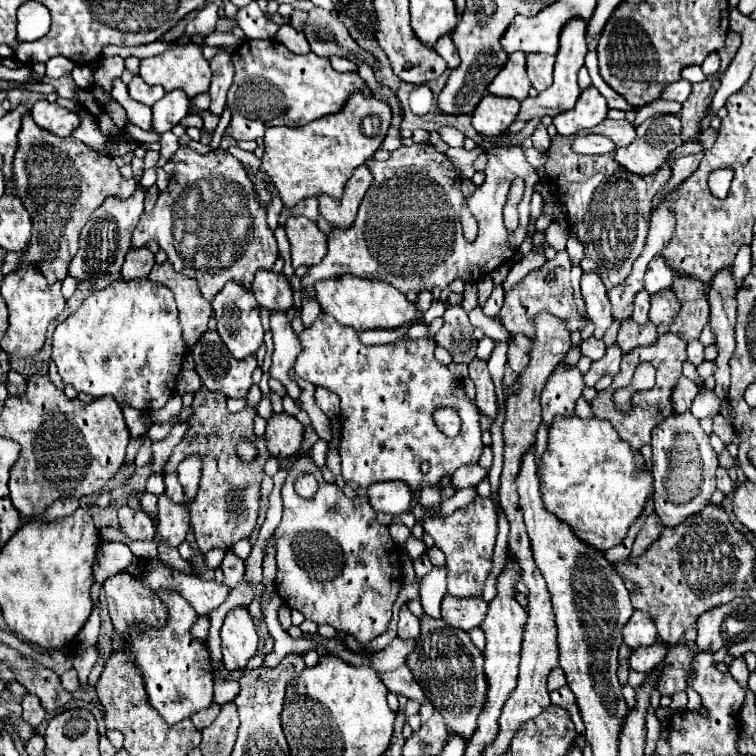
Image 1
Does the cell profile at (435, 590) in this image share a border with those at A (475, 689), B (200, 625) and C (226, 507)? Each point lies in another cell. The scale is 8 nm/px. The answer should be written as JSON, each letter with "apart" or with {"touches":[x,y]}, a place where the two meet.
{"A":{"touches":[431,617]},"B":"apart","C":"apart"}

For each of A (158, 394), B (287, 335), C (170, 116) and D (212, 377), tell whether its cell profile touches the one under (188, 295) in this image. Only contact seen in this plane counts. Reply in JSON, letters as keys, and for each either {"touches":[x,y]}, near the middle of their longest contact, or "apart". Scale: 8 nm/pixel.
{"A":{"touches":[176,308]},"B":"apart","C":"apart","D":{"touches":[198,341]}}

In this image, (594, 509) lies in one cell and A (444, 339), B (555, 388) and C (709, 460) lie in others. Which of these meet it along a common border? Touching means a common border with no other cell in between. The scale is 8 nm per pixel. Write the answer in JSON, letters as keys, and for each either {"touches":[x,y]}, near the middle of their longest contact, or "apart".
{"A":"apart","B":{"touches":[560,416]},"C":{"touches":[652,482]}}

